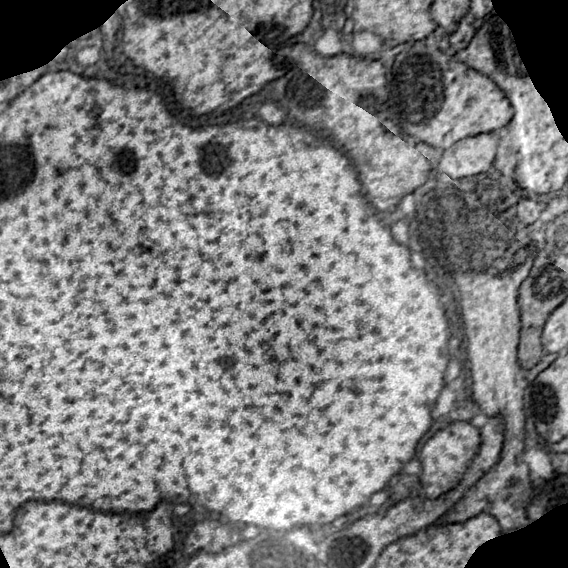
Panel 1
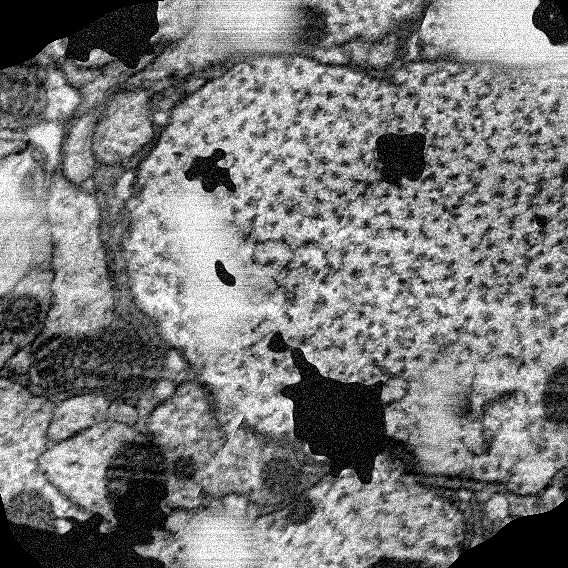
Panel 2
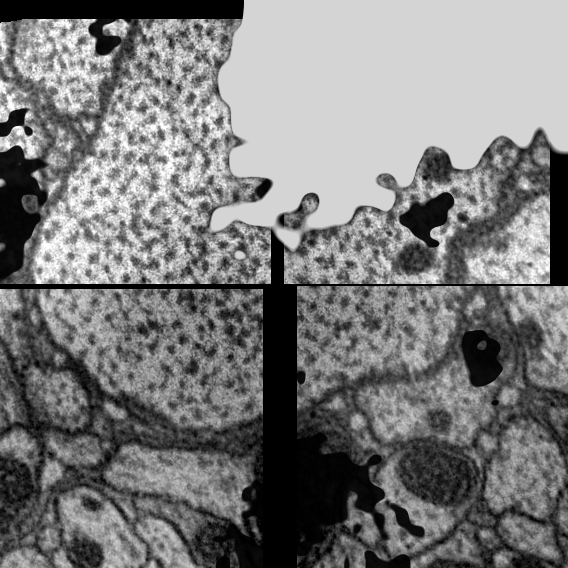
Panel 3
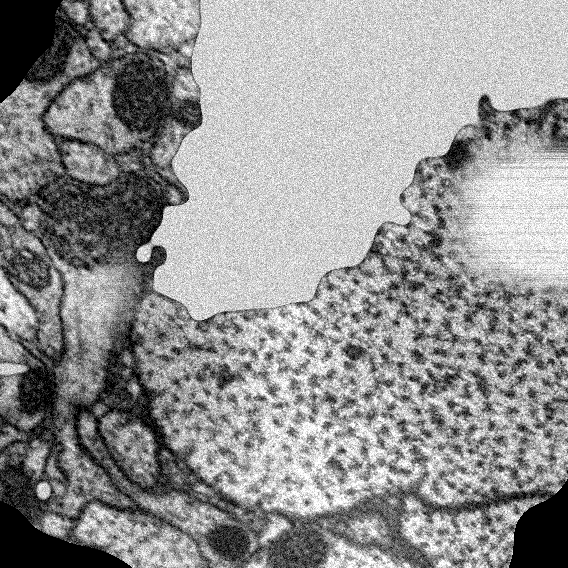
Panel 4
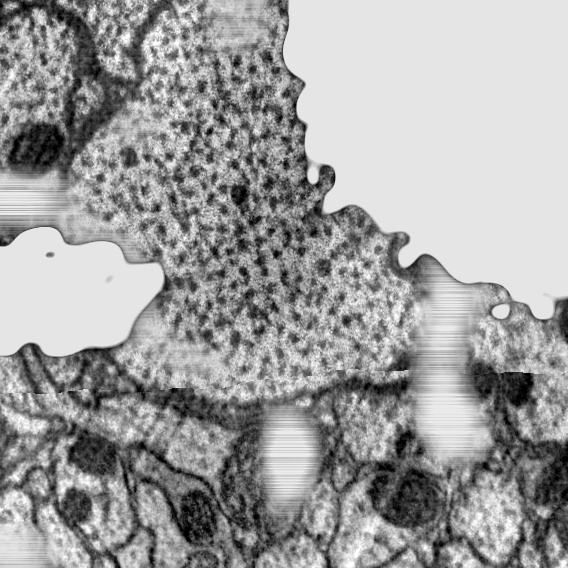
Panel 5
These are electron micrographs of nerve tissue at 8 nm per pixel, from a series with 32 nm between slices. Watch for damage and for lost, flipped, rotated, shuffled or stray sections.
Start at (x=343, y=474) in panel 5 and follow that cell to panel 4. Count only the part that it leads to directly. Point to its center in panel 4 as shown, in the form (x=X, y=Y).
(x=131, y=162)

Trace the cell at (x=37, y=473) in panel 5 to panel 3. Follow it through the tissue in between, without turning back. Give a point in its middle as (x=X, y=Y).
(x=50, y=538)

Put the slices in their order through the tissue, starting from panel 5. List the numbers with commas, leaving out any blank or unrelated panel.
5, 4, 1, 2, 3

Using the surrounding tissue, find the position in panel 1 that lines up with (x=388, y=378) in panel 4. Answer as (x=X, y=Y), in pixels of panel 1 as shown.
(x=190, y=385)

